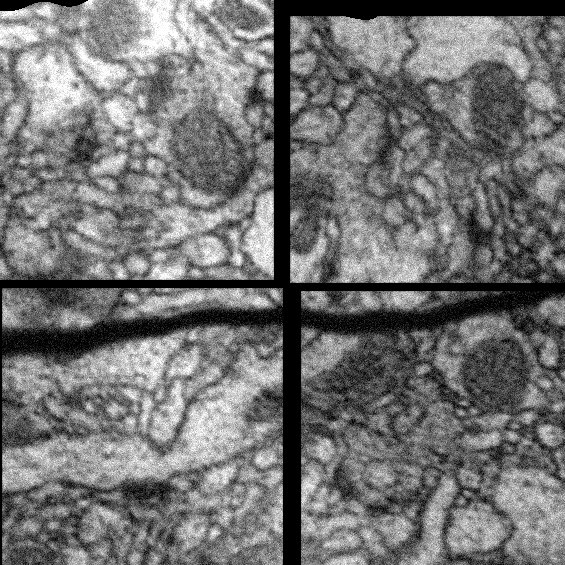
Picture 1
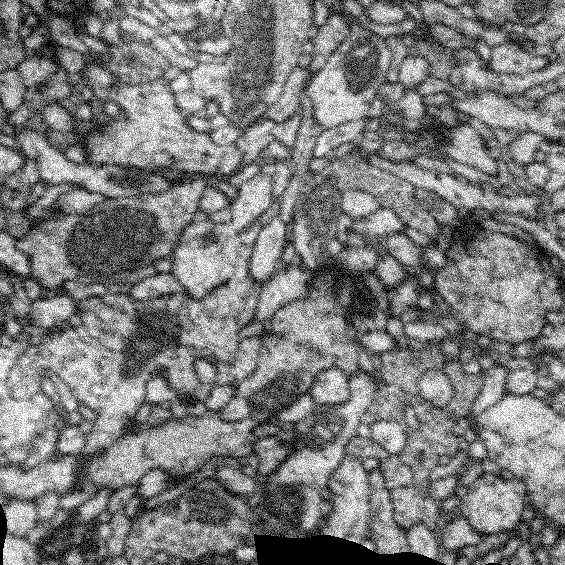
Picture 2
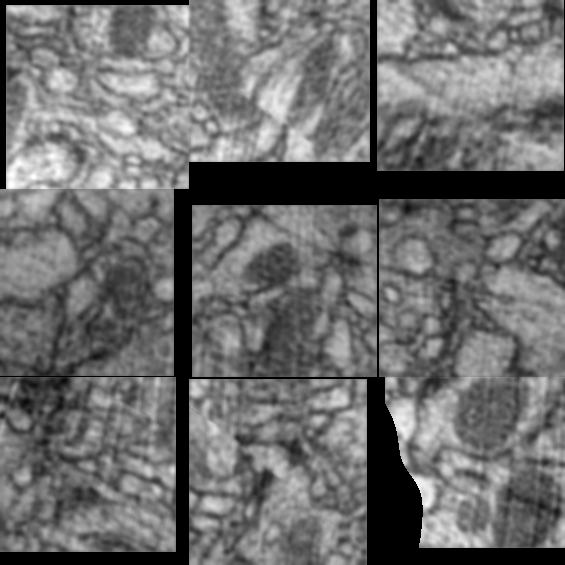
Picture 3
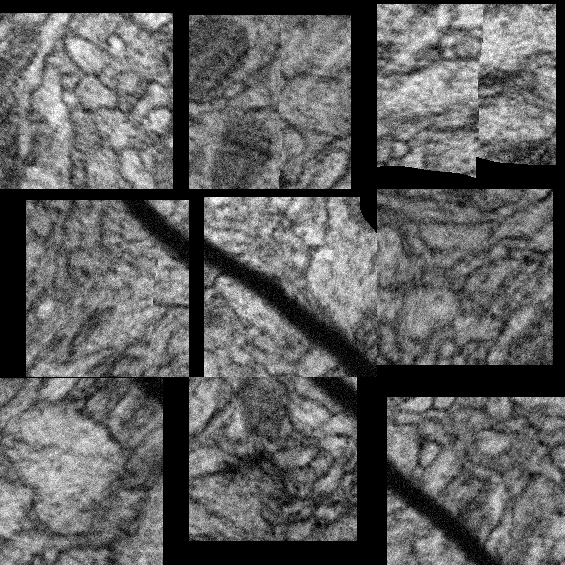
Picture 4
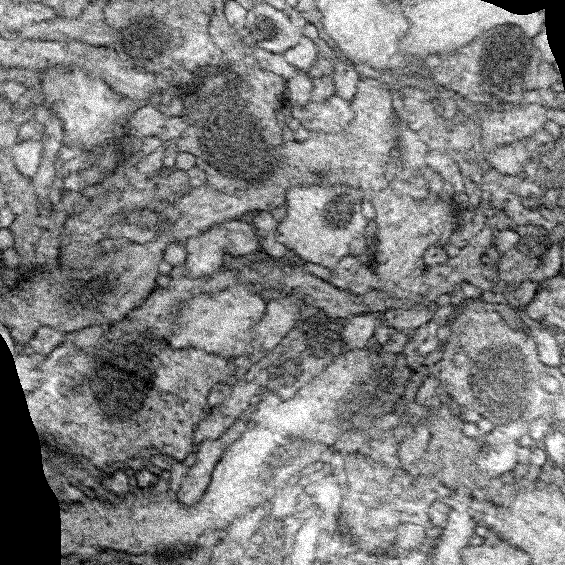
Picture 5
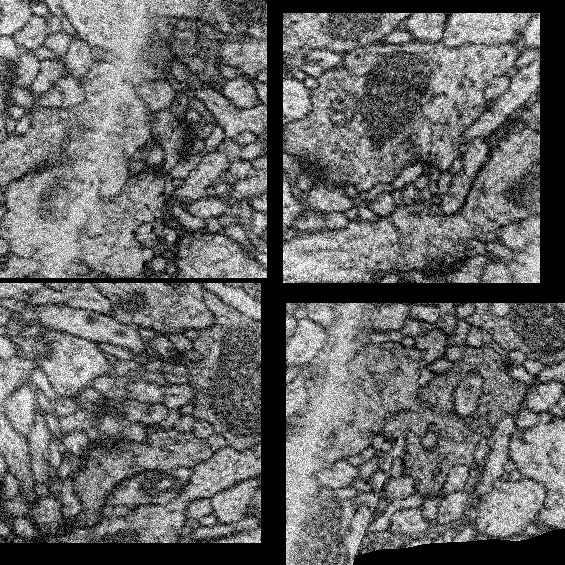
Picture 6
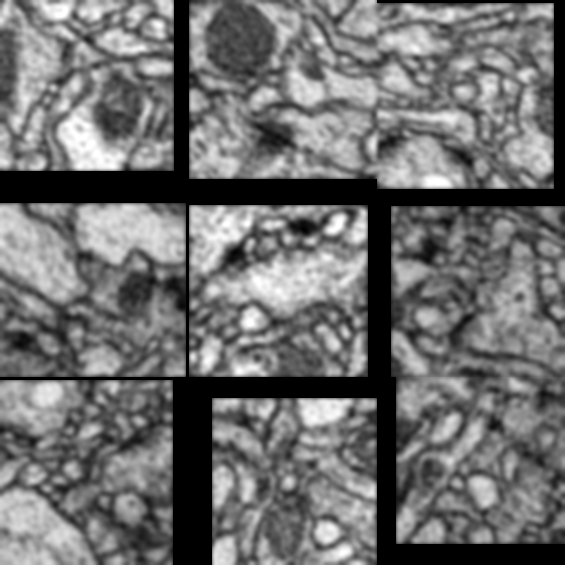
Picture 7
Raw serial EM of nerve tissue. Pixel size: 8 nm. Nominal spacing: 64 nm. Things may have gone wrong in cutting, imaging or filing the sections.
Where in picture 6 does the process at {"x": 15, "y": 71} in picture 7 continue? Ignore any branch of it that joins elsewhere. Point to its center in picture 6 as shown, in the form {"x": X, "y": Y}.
{"x": 244, "y": 372}

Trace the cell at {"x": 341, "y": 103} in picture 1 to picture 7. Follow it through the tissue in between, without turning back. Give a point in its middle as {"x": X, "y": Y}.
{"x": 156, "y": 29}

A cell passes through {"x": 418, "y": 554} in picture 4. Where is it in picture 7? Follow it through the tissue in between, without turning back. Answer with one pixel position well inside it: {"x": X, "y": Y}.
{"x": 35, "y": 165}

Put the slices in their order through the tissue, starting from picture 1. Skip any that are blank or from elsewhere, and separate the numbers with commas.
1, 5, 6, 3, 4, 2, 7

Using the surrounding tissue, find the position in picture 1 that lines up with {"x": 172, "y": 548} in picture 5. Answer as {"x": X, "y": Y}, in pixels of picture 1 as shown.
{"x": 143, "y": 487}

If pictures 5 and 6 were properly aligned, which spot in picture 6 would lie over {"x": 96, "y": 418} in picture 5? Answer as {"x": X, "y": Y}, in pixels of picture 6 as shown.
{"x": 365, "y": 139}

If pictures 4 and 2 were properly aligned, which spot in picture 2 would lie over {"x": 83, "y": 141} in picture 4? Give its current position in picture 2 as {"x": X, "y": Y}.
{"x": 377, "y": 520}

